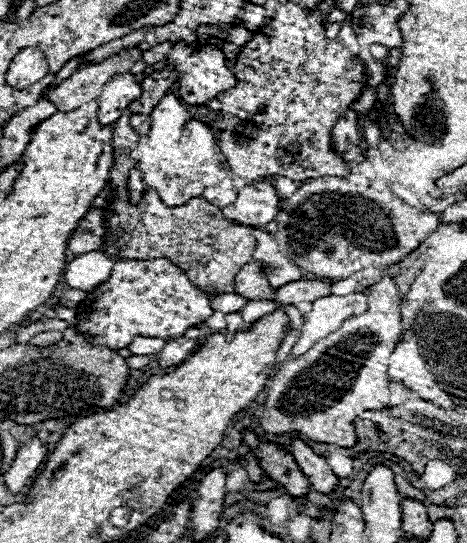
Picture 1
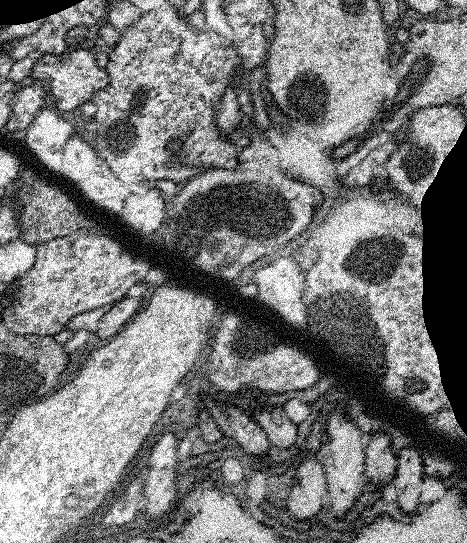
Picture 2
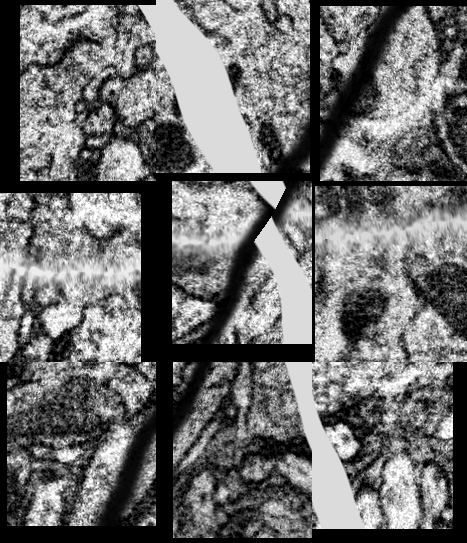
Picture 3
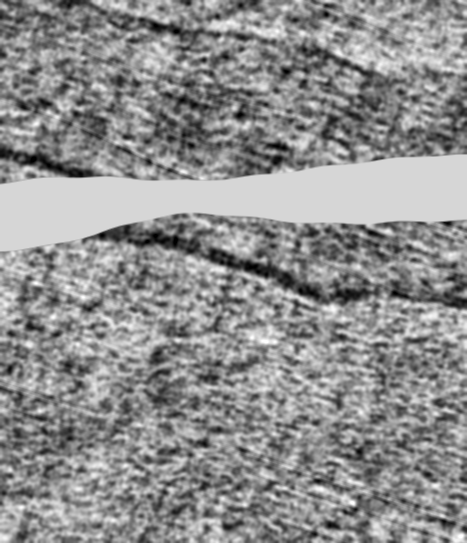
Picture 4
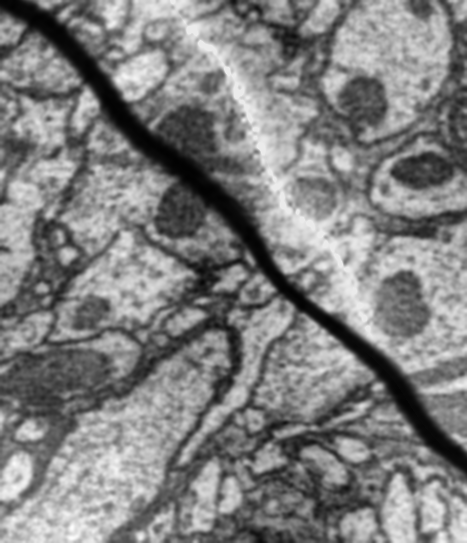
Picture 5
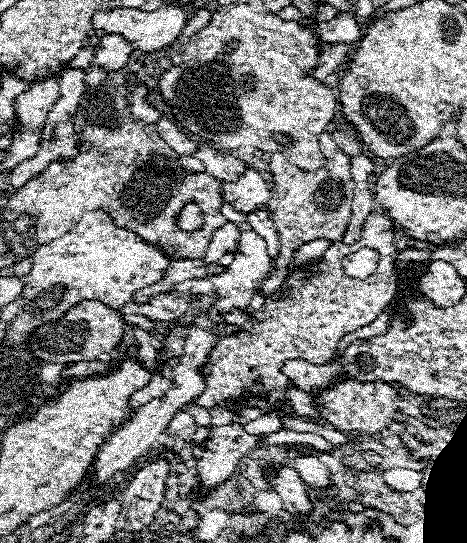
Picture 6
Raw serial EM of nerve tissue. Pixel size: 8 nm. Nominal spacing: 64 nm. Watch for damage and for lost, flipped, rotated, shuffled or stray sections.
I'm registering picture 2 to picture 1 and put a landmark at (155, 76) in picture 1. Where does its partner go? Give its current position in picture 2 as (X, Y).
(25, 88)

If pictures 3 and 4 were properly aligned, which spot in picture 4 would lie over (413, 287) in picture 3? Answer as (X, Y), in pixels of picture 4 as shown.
(387, 350)

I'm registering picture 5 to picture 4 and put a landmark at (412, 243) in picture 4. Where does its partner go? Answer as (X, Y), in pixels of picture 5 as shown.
(389, 176)

